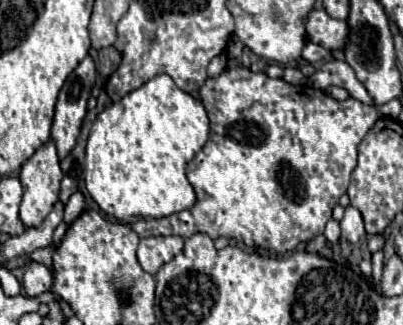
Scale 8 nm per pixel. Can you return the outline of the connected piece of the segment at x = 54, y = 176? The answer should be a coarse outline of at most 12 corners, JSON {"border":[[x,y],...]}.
{"border":[[49,140],[19,174],[23,224],[37,226],[57,200],[63,170]]}

